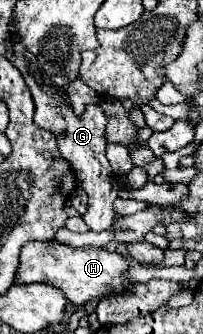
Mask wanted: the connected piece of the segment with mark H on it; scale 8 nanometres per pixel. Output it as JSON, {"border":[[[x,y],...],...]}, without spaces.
{"border":[[[29,242],[21,250],[21,266],[17,270],[19,284],[43,282],[63,290],[65,298],[77,306],[85,306],[91,300],[101,300],[113,294],[127,294],[133,282],[125,276],[129,270],[129,258],[107,252],[105,248],[73,248],[61,242]]]}

